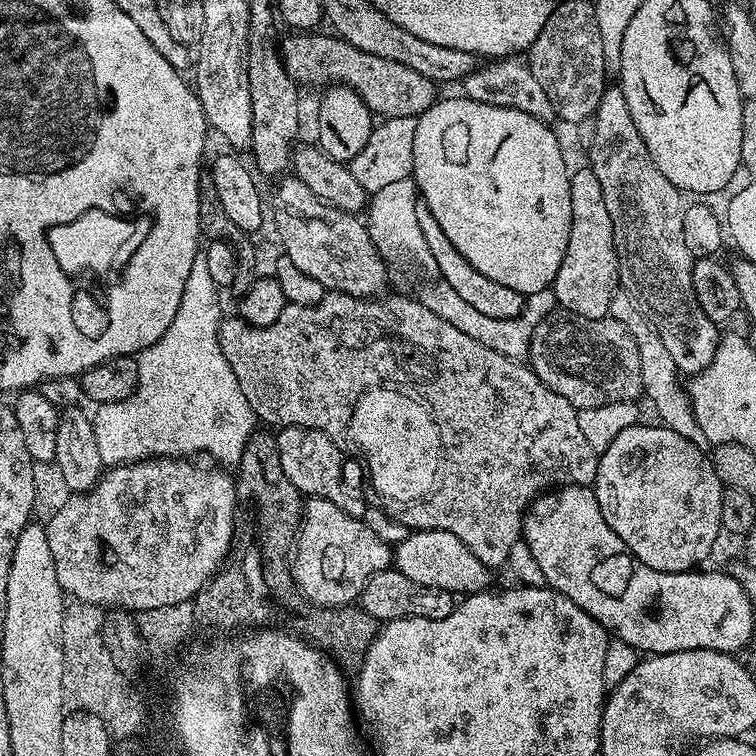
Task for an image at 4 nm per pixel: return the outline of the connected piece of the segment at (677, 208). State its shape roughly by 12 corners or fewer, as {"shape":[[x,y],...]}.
{"shape":[[608,86],[586,155],[620,283],[701,372],[722,332],[694,294],[686,200]]}

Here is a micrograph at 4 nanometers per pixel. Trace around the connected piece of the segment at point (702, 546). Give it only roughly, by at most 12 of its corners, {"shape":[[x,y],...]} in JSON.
{"shape":[[669,428],[599,453],[602,518],[643,564],[691,572],[722,536],[705,449]]}

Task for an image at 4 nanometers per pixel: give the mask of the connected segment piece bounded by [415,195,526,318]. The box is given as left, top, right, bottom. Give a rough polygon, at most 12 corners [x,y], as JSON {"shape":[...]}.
{"shape":[[415,200],[437,273],[474,310],[519,317],[526,298],[479,273]]}

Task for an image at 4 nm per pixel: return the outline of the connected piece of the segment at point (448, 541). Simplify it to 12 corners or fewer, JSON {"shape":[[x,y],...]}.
{"shape":[[409,531],[394,567],[422,586],[483,592],[493,573],[454,534]]}

